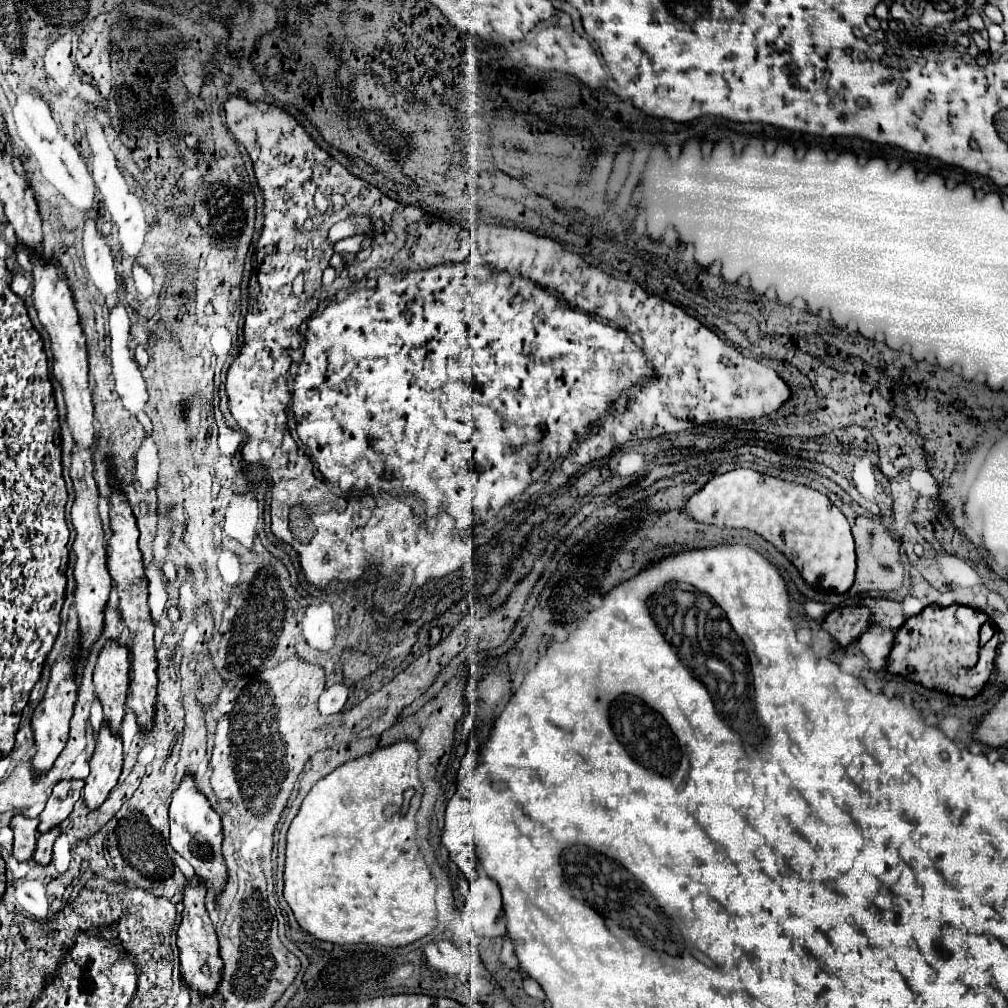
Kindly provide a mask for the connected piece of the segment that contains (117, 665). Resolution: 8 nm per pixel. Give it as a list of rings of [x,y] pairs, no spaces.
[[[107,642],[99,654],[93,674],[97,698],[105,712],[105,722],[113,734],[119,734],[125,714],[129,688],[129,650],[117,642]]]

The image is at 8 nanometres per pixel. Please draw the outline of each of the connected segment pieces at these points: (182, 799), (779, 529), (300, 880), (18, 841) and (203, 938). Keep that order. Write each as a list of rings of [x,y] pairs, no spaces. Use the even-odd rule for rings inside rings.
[[[183,774],[177,788],[173,790],[173,798],[169,806],[169,822],[171,822],[173,850],[195,868],[195,874],[199,878],[211,880],[213,890],[219,894],[227,880],[227,868],[221,856],[221,818],[217,812],[213,812],[205,794],[195,786],[189,774]]]
[[[737,468],[711,478],[697,494],[693,494],[685,510],[699,522],[749,528],[773,542],[779,550],[787,550],[805,582],[815,588],[831,588],[847,592],[855,582],[855,548],[847,518],[831,504],[831,500],[803,484],[777,480],[751,468]]]
[[[397,742],[345,762],[321,778],[305,796],[299,814],[287,830],[283,896],[299,926],[313,938],[331,944],[361,942],[399,948],[427,936],[437,926],[437,884],[415,846],[415,812],[423,792],[417,760],[419,752],[413,742]],[[407,790],[413,792],[409,804],[405,804]]]
[[[13,816],[11,830],[13,830],[13,856],[17,862],[29,862],[37,842],[37,824],[39,820]]]
[[[199,880],[197,886],[191,882],[185,884],[183,888],[183,920],[177,930],[177,946],[179,946],[179,956],[181,956],[181,974],[187,980],[187,986],[195,990],[197,994],[213,994],[217,988],[217,982],[221,980],[221,958],[219,958],[219,946],[217,946],[217,936],[215,928],[211,924],[211,918],[205,910],[203,904],[205,898],[205,886]]]

